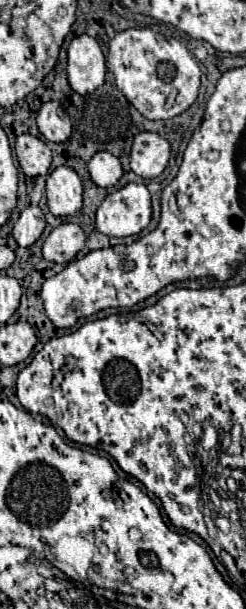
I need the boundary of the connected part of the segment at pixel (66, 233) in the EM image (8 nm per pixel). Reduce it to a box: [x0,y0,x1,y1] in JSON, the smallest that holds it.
[42,223,86,265]

